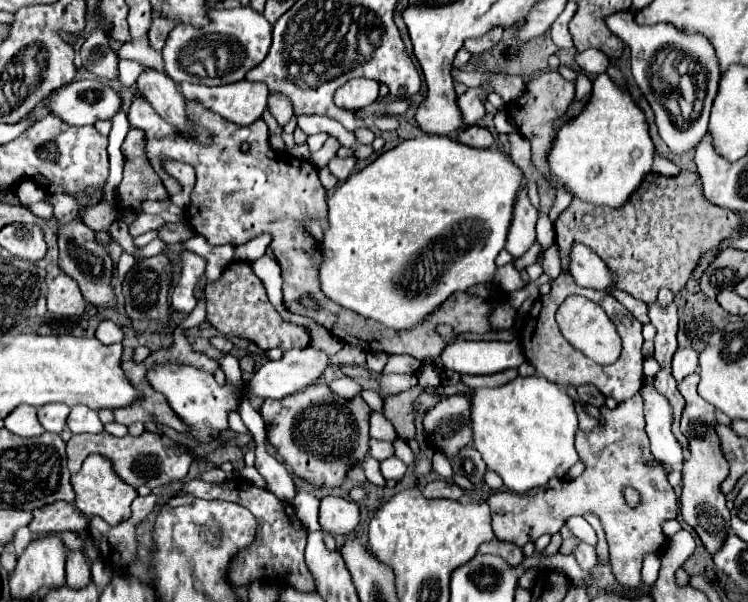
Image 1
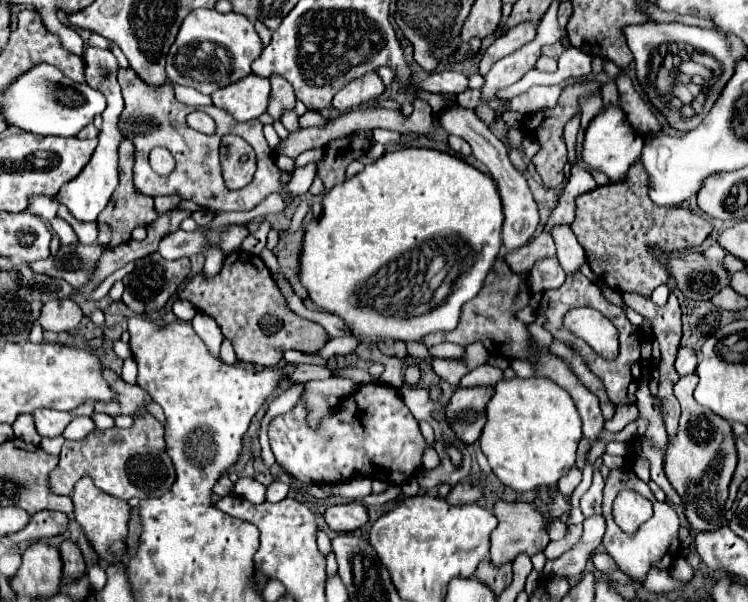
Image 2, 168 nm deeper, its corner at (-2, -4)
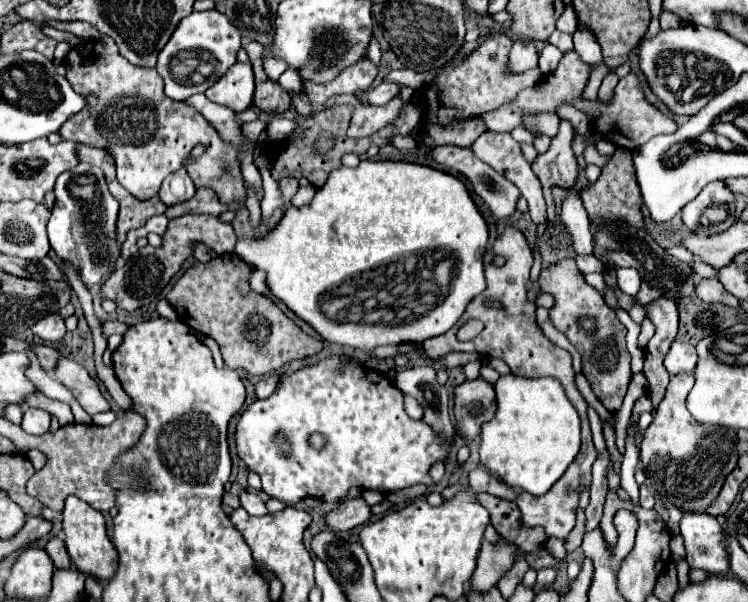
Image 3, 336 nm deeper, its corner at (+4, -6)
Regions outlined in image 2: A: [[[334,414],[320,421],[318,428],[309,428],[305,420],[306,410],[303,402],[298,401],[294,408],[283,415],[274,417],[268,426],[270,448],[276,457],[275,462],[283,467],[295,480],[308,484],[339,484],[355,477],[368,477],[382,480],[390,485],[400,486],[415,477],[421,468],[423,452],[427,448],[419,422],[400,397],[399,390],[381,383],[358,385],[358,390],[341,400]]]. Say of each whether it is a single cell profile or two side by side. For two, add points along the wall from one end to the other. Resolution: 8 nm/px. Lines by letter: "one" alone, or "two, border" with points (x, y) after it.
A: one

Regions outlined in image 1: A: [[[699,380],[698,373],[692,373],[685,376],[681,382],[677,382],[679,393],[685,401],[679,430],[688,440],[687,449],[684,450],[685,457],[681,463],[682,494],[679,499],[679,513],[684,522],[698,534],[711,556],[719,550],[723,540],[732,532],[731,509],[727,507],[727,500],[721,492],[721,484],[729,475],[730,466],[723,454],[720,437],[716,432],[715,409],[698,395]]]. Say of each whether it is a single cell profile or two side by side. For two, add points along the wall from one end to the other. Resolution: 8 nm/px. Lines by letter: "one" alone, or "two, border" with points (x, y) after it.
A: one

